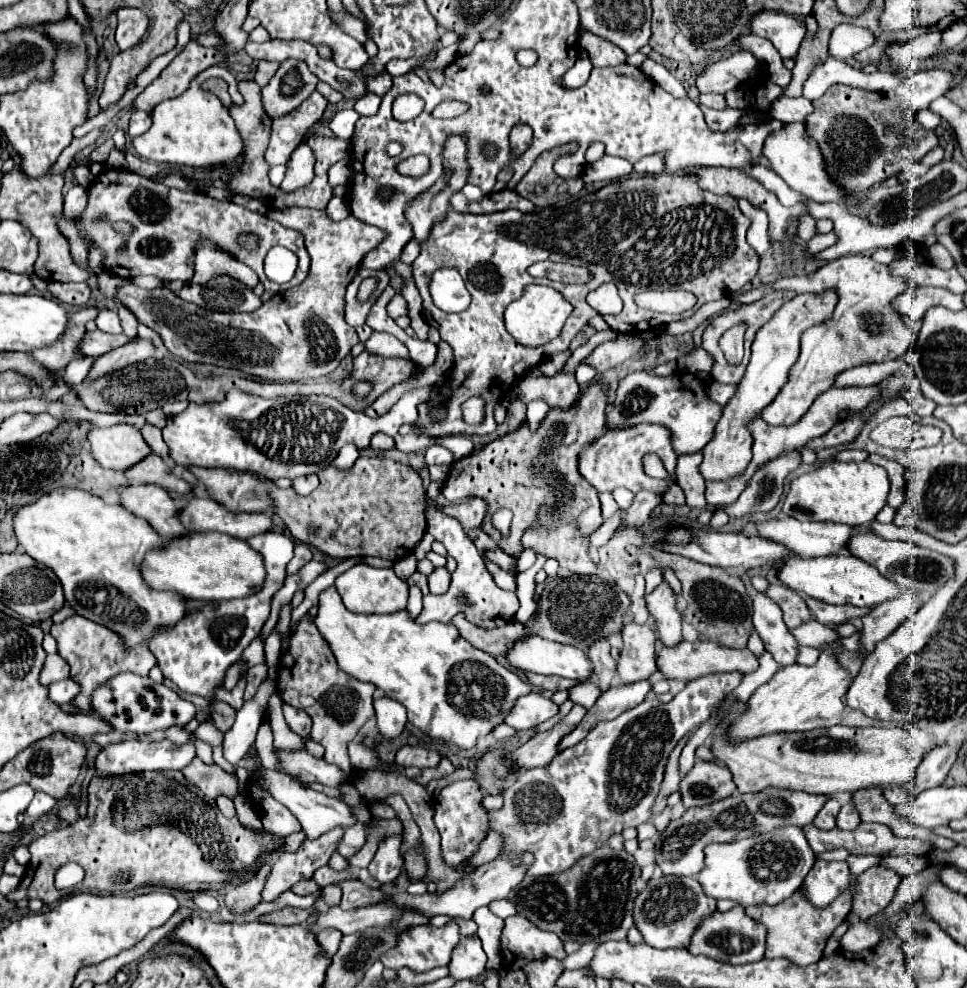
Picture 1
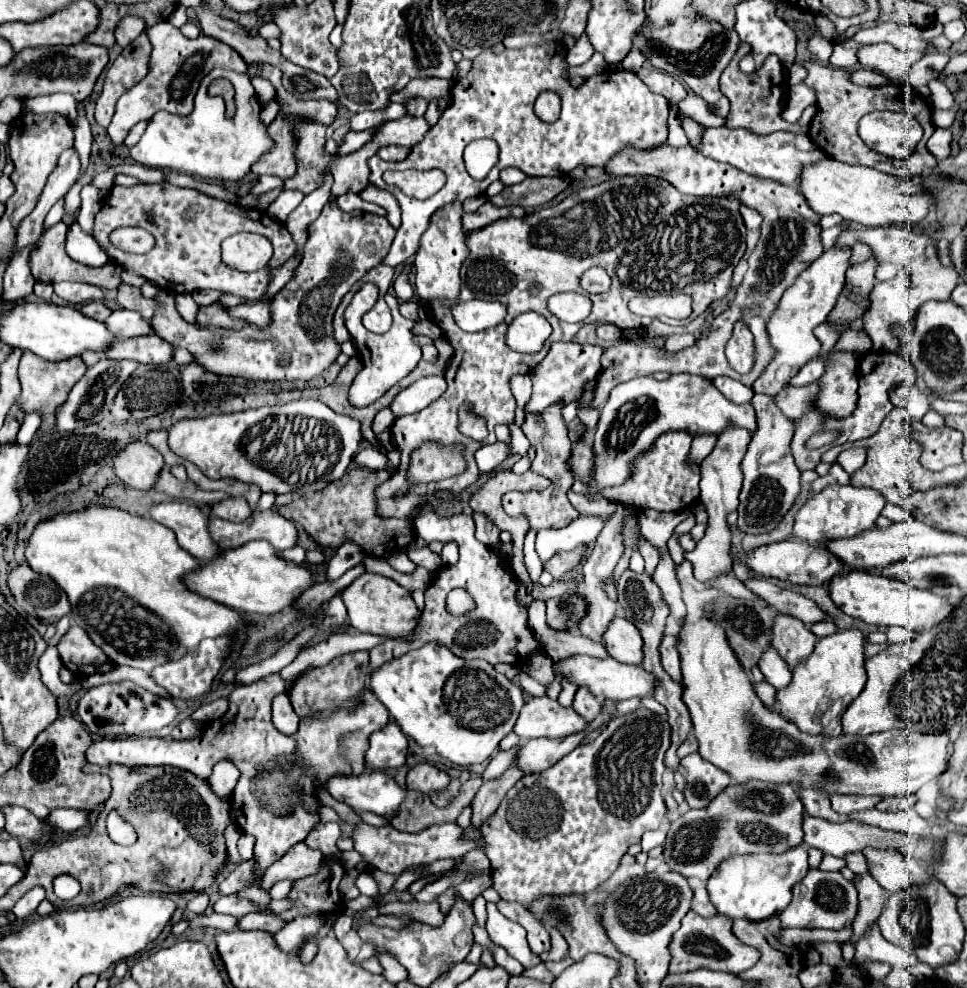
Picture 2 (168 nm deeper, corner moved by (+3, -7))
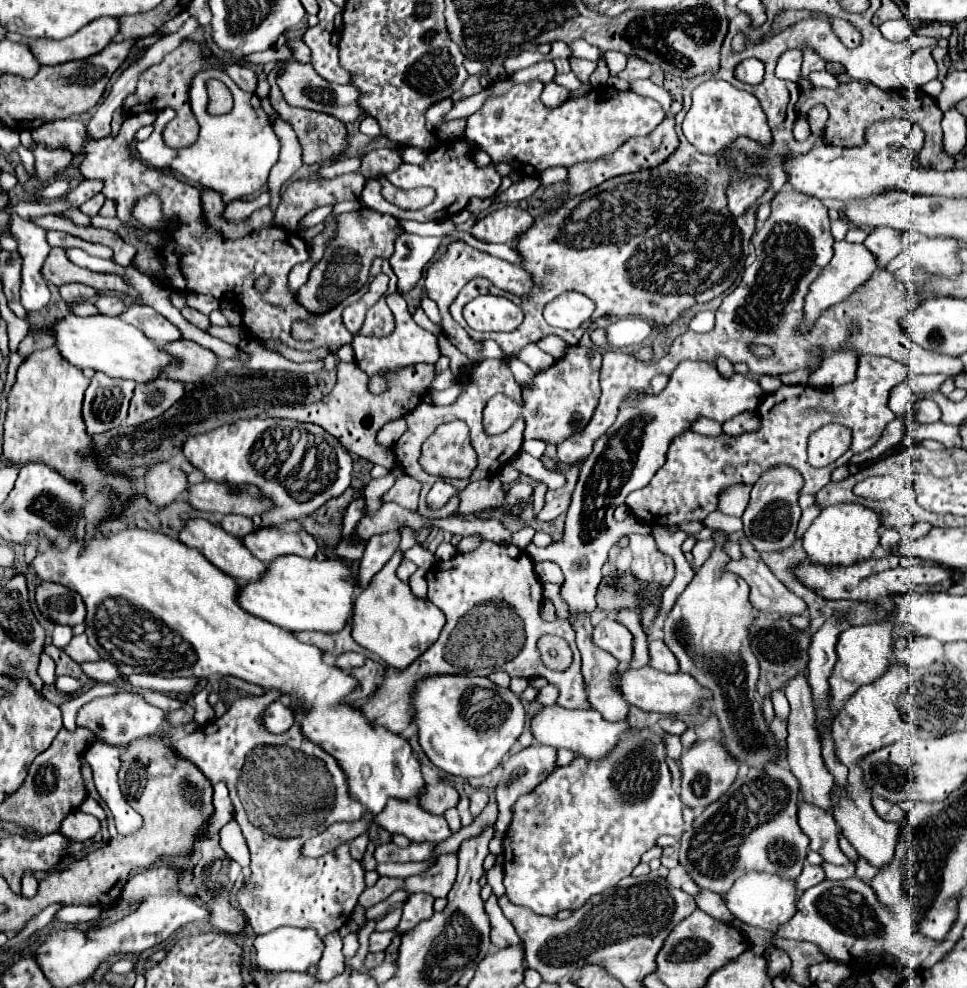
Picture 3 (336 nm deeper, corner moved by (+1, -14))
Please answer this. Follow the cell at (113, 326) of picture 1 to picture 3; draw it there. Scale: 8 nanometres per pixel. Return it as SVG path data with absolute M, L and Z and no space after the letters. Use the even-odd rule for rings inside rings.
M135 303L133 307L125 309L119 315L119 319L143 331L145 337L153 339L155 343L171 343L171 341L181 339L179 329L173 327L161 313L157 313L153 307L147 307L147 305Z

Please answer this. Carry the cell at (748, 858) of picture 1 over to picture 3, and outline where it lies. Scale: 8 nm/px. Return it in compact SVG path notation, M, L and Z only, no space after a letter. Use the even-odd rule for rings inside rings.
M747 871L733 883L733 887L723 895L723 899L735 919L739 919L747 925L753 925L753 927L769 929L775 933L779 925L783 925L785 921L789 921L795 915L797 883L793 879L785 879L781 875L771 875L771 873L763 873L763 871Z

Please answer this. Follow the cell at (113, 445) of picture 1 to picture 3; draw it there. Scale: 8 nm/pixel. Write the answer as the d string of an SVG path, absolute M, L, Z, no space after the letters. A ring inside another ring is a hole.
M165 461L155 463L153 467L147 467L143 495L153 505L161 505L161 507L169 505L185 489L187 489L187 475L179 467Z

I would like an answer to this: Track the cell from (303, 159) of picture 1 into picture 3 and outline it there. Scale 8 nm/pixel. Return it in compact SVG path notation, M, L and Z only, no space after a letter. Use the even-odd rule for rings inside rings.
M407 146L401 154L401 159L404 163L421 165L427 160L428 155L428 150Z

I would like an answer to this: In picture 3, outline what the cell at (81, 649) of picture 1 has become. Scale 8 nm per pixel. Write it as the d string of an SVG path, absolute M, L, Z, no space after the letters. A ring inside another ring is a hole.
M85 633L83 635L77 635L71 639L71 643L63 649L75 663L83 665L83 663L89 663L89 661L99 661L101 657L97 655L97 651L89 645L89 641L85 639Z

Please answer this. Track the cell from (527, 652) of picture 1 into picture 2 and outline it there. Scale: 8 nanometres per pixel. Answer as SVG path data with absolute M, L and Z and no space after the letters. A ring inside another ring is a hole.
M571 656L569 660L557 664L557 670L561 676L571 678L577 686L589 686L589 690L599 698L599 700L625 700L625 698L645 698L653 694L655 688L655 676L647 672L641 666L635 664L621 664L613 660L611 656L607 658L591 658L591 656Z

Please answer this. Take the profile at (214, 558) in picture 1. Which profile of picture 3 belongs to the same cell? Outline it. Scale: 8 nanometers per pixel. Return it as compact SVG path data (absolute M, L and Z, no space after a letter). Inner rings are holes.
M283 555L269 561L261 579L239 587L237 603L251 615L257 615L273 625L289 631L341 631L353 611L353 597L357 593L355 577L345 561L339 559L301 559Z

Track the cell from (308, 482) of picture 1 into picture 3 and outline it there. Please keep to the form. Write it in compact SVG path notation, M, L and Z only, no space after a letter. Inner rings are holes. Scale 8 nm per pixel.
M289 521L281 527L259 527L251 535L245 535L241 543L263 563L281 555L313 559L317 553L317 541L301 527L299 521Z

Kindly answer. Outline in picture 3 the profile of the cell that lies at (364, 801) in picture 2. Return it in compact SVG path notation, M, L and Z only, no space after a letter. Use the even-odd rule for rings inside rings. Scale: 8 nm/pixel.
M389 799L385 809L371 817L371 821L389 833L401 833L411 841L445 841L451 831L443 815L431 815L421 809L417 801Z

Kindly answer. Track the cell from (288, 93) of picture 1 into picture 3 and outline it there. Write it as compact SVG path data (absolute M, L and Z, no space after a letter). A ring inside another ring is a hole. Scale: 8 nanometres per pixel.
M287 59L287 61L279 61L279 63L281 65L285 63L285 65L279 69L277 85L283 91L283 97L289 105L319 111L319 113L327 113L327 115L333 115L333 117L341 119L343 123L351 123L351 121L357 121L357 117L361 117L361 109L357 107L359 91L353 85L329 83L329 81L321 79L313 71L313 67L309 67L309 63L299 63L295 59Z

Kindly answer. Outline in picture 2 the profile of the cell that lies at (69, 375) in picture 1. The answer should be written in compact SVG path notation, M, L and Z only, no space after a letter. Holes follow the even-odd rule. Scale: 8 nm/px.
M31 412L29 416L23 418L23 424L21 424L21 428L19 428L19 434L17 434L17 440L15 440L15 442L17 442L19 446L21 446L21 444L29 444L29 442L33 440L37 428L39 428L39 416L37 416L35 412Z

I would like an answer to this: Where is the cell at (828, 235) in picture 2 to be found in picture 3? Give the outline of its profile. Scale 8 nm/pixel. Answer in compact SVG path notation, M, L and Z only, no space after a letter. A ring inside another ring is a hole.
M837 219L837 221L833 221L833 223L831 223L831 235L833 235L833 239L835 239L835 241L845 239L847 229L849 229L849 223L847 223L845 219Z

